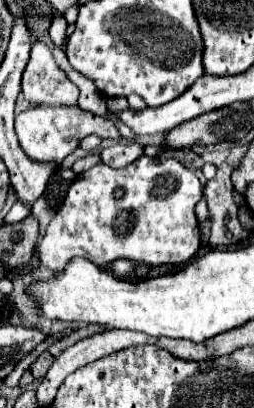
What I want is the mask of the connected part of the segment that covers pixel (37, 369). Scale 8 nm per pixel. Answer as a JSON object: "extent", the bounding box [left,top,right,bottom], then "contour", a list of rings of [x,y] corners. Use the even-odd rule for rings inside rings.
{"extent":[29,351,53,379],"contour":[[[45,351],[45,353],[41,353],[41,355],[31,363],[29,369],[31,369],[31,373],[33,373],[35,379],[43,379],[51,363],[53,363],[53,355],[49,355],[49,353]]]}

